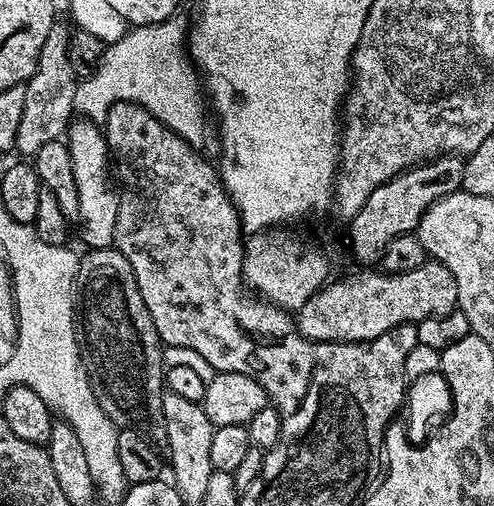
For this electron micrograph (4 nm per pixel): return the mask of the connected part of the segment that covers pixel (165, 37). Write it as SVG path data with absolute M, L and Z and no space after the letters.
M172 17L163 23L145 25L144 27L132 26L116 43L110 44L104 50L103 60L95 66L94 74L97 85L103 88L109 97L117 97L120 102L135 103L137 106L143 107L154 119L159 119L166 125L173 134L184 139L189 146L199 149L202 148L203 143L203 109L199 105L199 95L195 92L195 83L197 87L196 72L190 66L183 67L189 23L188 20L179 18Z

